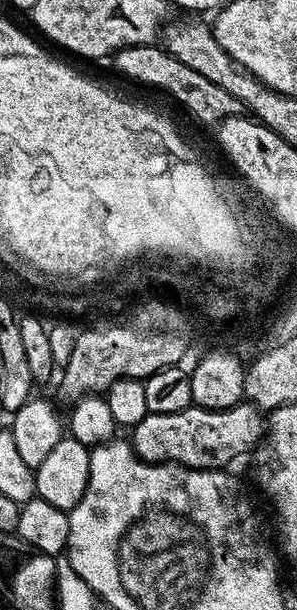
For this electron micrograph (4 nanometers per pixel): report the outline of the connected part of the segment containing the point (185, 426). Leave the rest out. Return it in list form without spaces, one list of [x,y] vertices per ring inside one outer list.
[[[240,403],[223,410],[190,407],[169,415],[148,413],[139,424],[132,426],[131,444],[143,461],[168,461],[186,469],[221,471],[236,457],[252,454],[265,435],[266,424],[262,410],[252,403]]]

